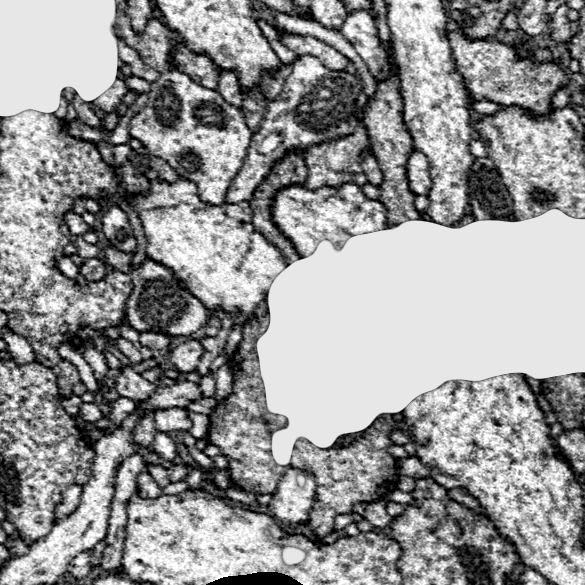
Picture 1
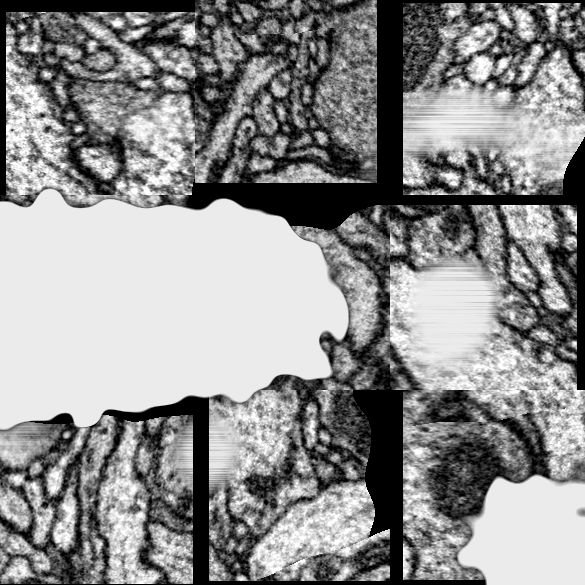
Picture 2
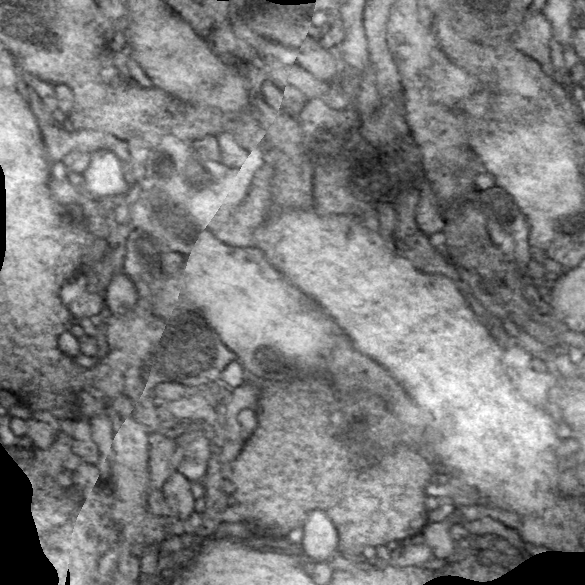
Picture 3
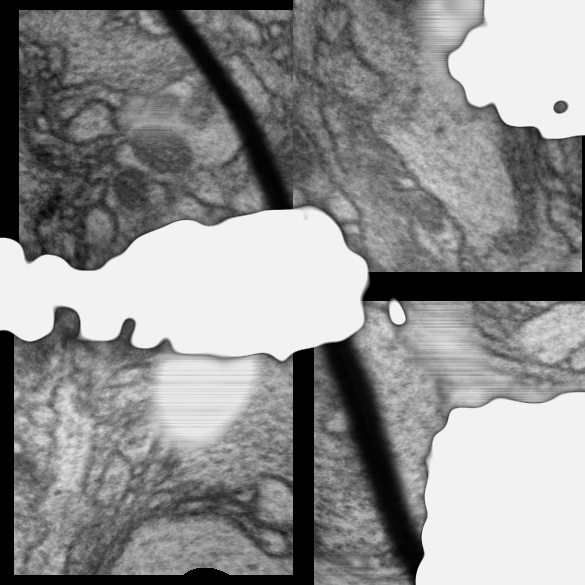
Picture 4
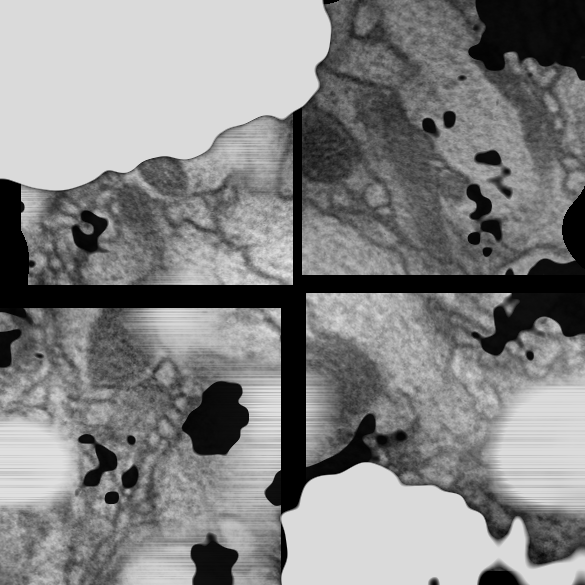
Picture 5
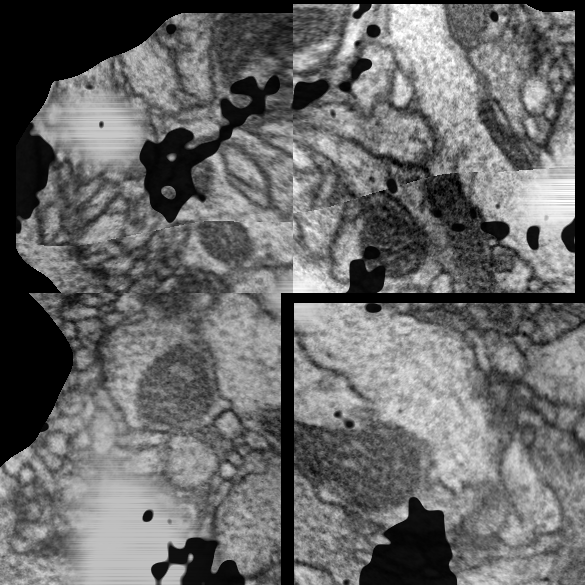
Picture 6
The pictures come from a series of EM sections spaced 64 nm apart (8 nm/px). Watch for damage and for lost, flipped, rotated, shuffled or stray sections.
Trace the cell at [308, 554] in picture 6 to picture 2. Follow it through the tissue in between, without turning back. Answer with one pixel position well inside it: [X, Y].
[421, 474]

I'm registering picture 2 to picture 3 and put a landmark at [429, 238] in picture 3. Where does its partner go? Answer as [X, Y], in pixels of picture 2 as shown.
[527, 300]

